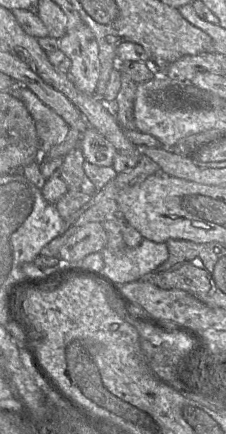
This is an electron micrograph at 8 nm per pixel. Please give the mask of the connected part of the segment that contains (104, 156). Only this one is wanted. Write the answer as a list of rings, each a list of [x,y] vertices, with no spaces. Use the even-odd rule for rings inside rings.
[[[88,126],[84,130],[80,136],[79,147],[89,163],[102,167],[113,166],[117,150],[94,128]]]

